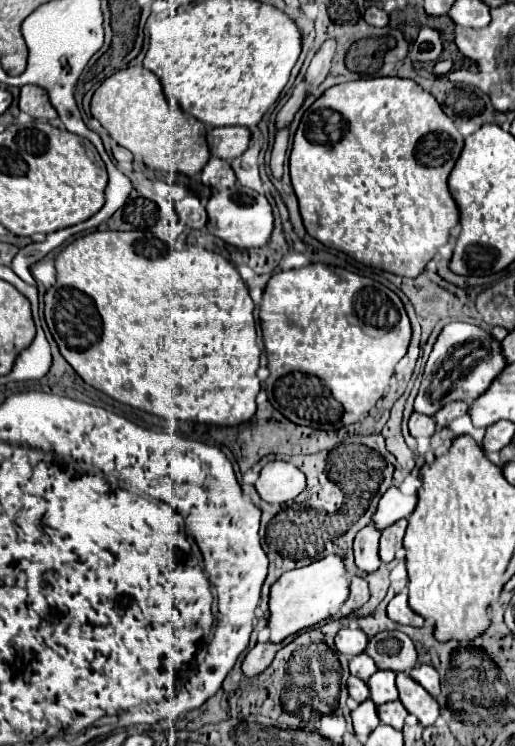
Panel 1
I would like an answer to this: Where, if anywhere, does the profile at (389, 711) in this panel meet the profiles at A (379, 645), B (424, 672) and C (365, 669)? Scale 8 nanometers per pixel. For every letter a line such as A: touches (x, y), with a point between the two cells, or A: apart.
A: apart
B: apart
C: apart

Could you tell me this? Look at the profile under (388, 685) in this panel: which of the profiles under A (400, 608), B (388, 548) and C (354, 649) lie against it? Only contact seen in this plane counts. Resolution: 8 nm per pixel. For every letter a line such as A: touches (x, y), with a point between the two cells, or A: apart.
A: apart
B: apart
C: apart

